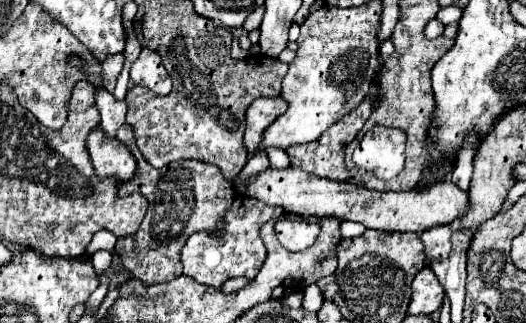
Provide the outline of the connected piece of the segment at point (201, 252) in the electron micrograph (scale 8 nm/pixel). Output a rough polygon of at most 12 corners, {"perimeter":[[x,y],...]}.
{"perimeter":[[236,198],[222,236],[196,232],[184,274],[220,288],[256,278],[266,258],[260,228],[282,208]]}

